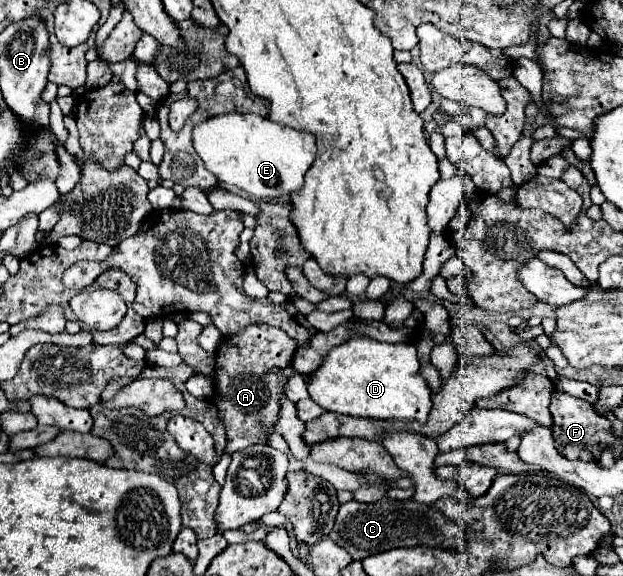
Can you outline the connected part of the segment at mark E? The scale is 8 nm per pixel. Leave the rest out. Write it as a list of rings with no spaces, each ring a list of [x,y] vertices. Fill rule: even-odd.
[[[253,113],[213,115],[193,127],[193,149],[219,183],[239,187],[255,199],[285,199],[301,189],[305,173],[315,161],[315,139],[305,131],[291,129]]]

